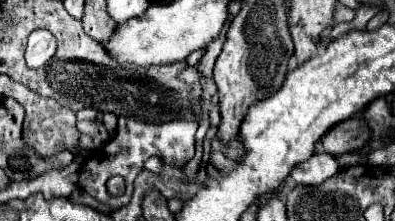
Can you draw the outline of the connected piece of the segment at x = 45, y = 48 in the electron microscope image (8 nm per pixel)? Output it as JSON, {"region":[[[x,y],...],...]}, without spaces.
{"region":[[[38,29],[28,37],[28,47],[26,47],[26,65],[30,69],[38,69],[44,65],[52,55],[56,53],[56,39],[50,35],[46,29]]]}

